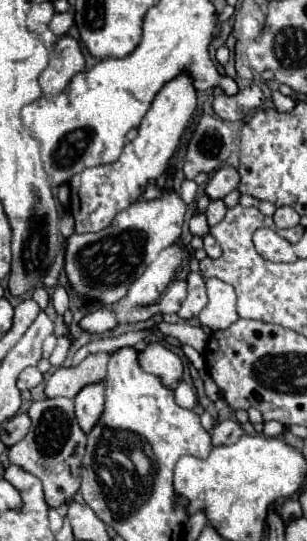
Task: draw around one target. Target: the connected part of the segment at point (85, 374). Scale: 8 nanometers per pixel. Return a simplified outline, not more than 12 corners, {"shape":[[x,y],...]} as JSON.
{"shape":[[108,353],[88,355],[46,381],[46,397],[104,383]]}

